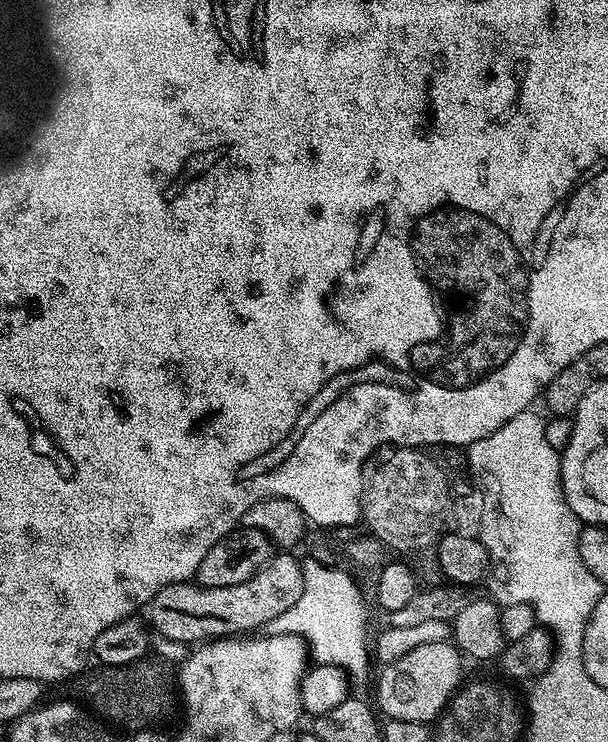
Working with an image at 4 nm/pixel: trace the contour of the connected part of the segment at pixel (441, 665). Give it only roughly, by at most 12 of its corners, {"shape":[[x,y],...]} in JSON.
{"shape":[[455,643],[383,665],[379,711],[435,721],[461,687]]}

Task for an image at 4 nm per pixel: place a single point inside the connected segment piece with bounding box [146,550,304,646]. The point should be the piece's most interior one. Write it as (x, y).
(187, 613)

